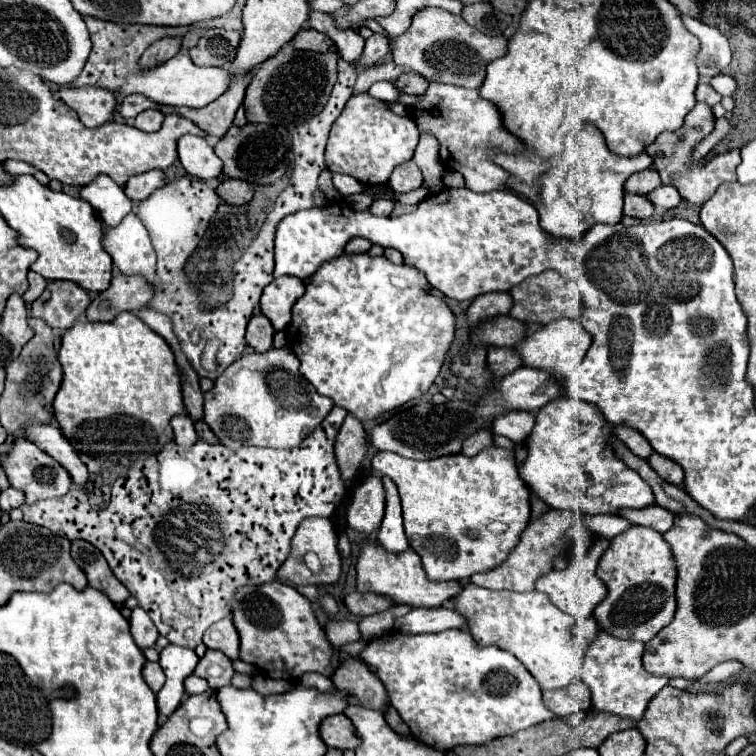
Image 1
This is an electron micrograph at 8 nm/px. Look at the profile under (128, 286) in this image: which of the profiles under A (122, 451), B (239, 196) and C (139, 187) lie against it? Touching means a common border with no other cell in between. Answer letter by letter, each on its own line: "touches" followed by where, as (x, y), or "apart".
A: touches (108, 320)
B: apart
C: apart

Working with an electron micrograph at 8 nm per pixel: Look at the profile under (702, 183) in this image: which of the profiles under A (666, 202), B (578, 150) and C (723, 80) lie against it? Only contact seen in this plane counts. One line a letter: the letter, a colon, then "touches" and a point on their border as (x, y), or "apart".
A: touches (676, 189)
B: touches (649, 156)
C: touches (715, 89)

